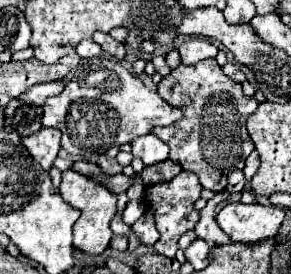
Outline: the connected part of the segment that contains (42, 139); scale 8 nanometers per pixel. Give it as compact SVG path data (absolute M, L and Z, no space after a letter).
M41 128L37 134L23 138L23 146L29 150L35 162L41 164L43 170L49 170L53 166L53 160L57 158L59 140L61 140L61 130Z

